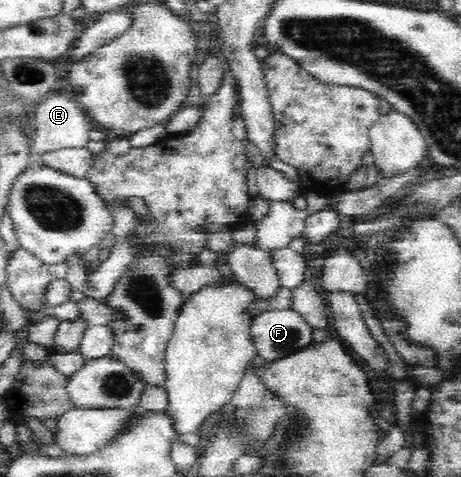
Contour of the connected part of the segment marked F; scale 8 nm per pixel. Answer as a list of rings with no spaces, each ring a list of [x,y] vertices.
[[[271,309],[253,317],[249,327],[249,341],[253,342],[253,353],[272,362],[297,353],[300,349],[315,343],[311,334],[313,327],[299,314],[289,309]]]

